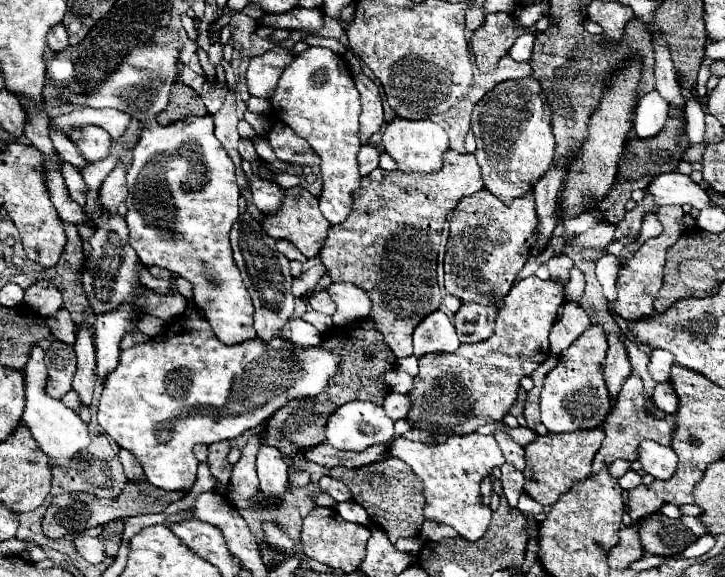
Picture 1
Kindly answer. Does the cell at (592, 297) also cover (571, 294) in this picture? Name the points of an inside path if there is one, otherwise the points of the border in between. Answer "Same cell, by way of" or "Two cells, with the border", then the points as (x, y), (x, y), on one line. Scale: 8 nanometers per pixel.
Two cells, with the border (578, 302), (581, 299), (581, 296), (583, 295), (586, 286), (586, 276), (584, 275), (584, 272), (581, 270)

